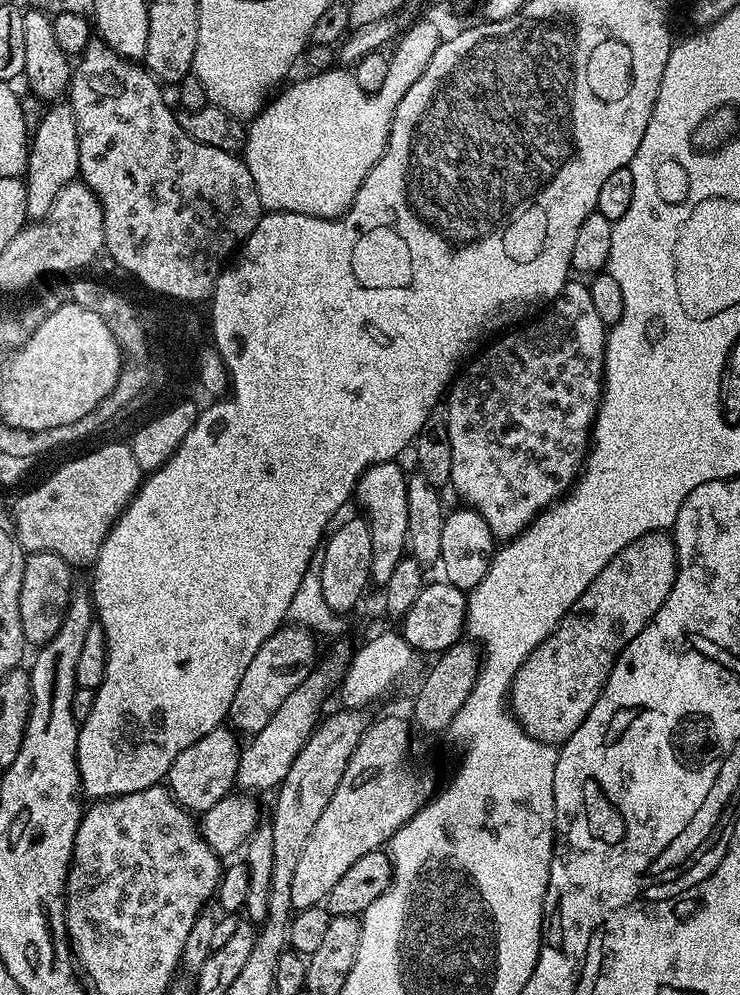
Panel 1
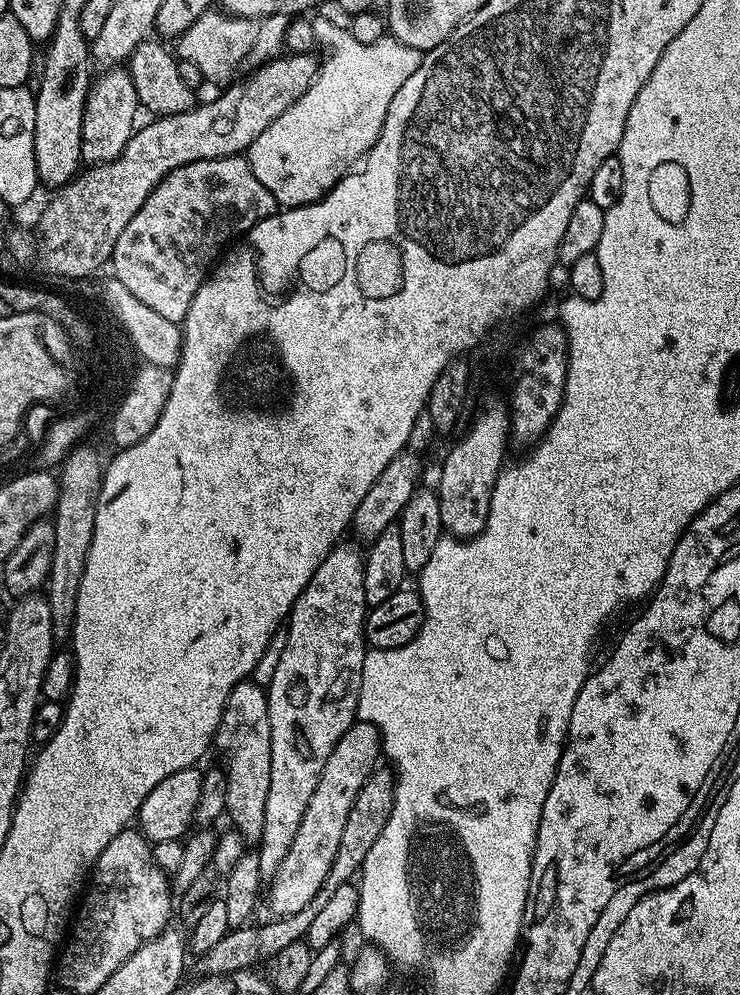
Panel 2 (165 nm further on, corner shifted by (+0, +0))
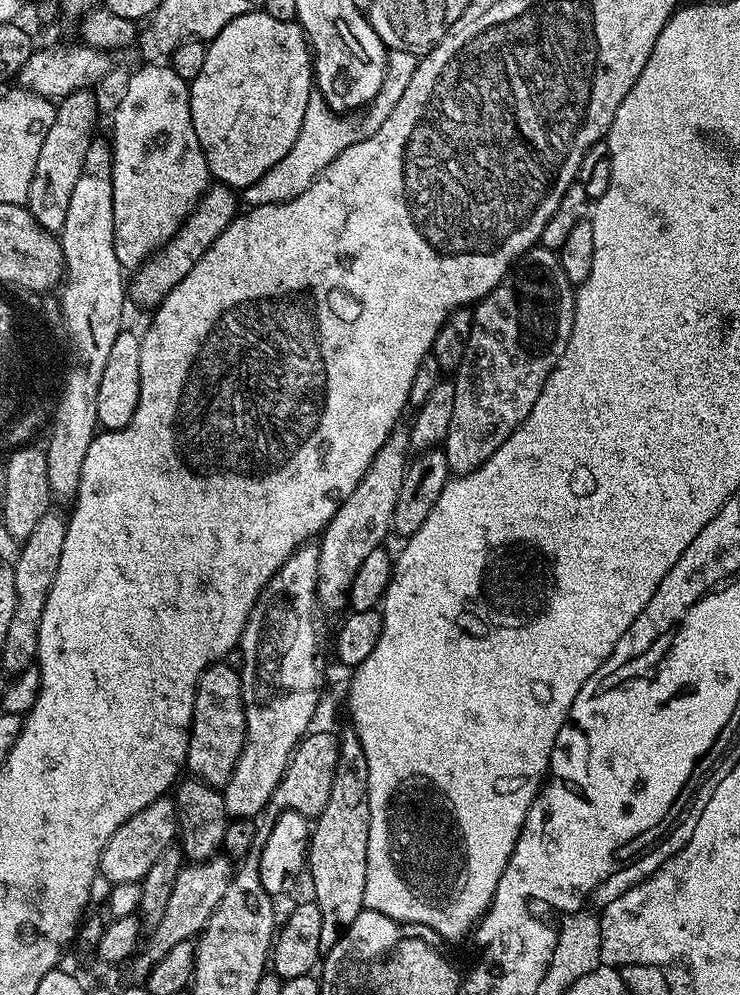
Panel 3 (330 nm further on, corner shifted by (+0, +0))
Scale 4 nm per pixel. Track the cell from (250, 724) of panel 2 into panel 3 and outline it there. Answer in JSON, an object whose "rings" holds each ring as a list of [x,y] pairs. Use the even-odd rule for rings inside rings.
{"rings":[[[228,662],[211,664],[201,674],[196,684],[194,714],[188,743],[187,771],[193,777],[203,780],[205,784],[213,786],[227,784],[242,754],[245,734],[246,718],[240,693],[240,673],[233,665],[231,668]]]}

